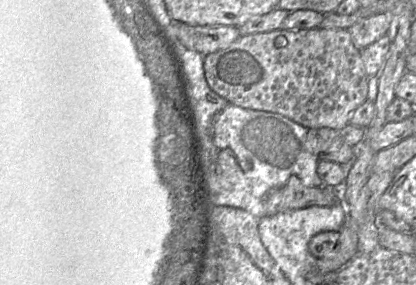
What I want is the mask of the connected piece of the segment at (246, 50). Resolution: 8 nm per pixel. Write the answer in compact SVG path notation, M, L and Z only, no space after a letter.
M280 29L240 36L226 48L204 57L204 75L209 87L231 104L277 113L307 129L341 130L368 94L369 76L365 72L361 50L353 44L348 29Z

